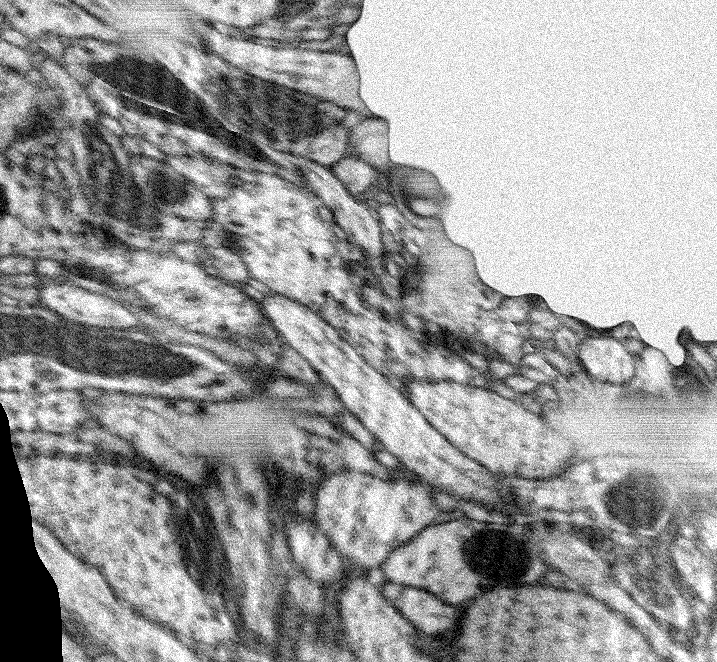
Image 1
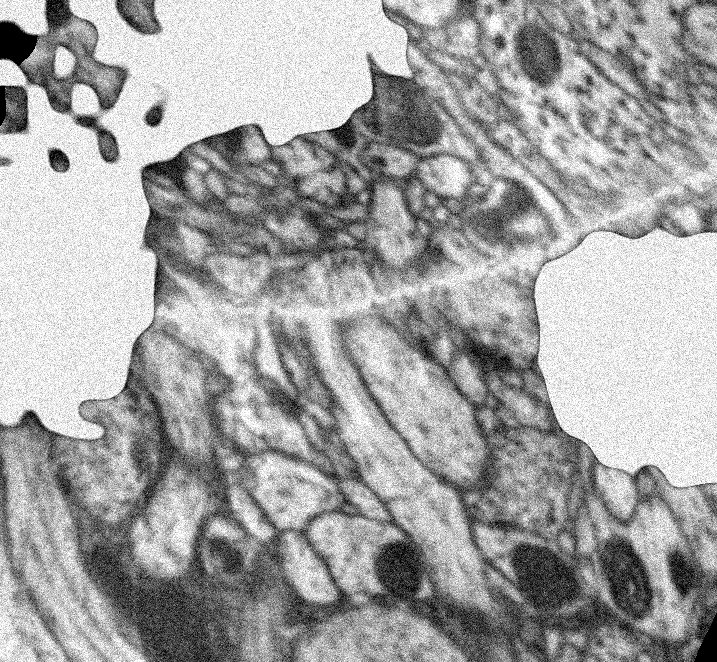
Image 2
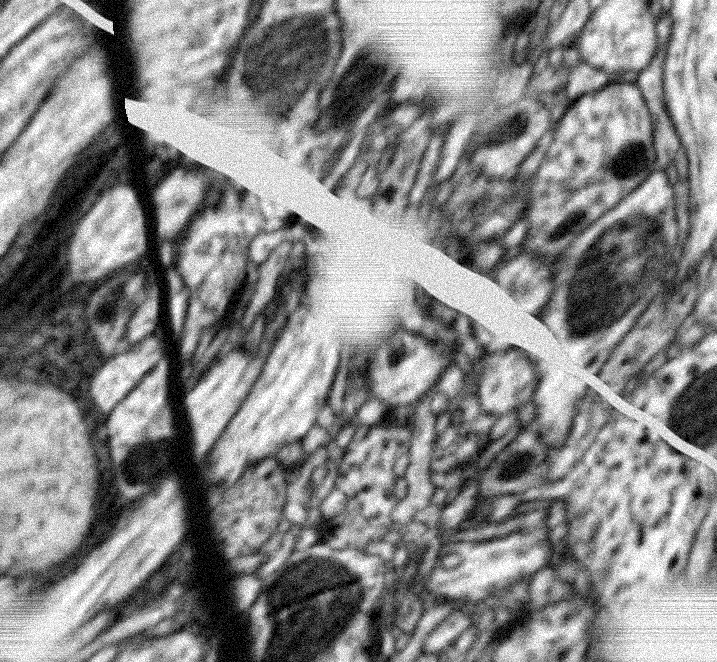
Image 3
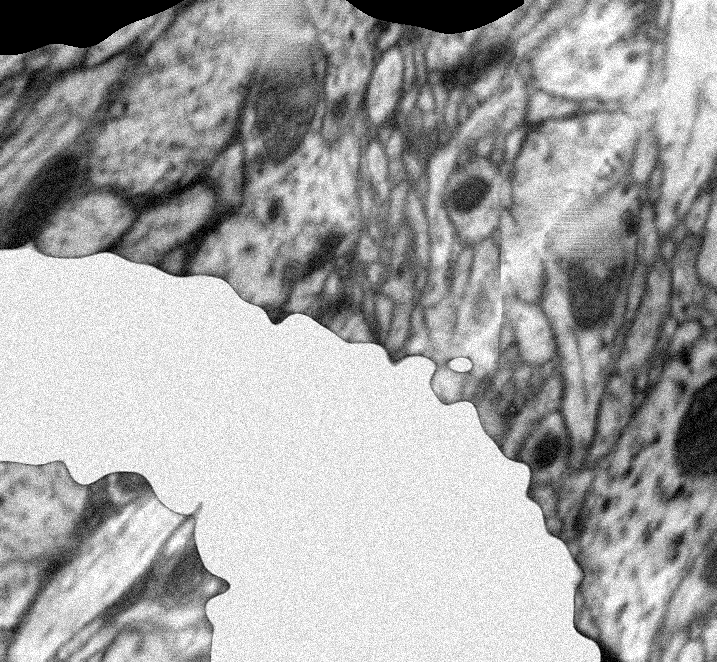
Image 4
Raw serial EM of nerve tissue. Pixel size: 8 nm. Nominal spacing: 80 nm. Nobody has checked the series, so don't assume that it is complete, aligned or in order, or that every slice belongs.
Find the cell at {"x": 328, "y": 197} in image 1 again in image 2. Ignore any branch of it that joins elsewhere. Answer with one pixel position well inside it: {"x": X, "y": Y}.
{"x": 392, "y": 235}

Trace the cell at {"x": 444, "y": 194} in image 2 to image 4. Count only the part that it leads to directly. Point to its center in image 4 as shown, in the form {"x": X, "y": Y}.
{"x": 535, "y": 337}

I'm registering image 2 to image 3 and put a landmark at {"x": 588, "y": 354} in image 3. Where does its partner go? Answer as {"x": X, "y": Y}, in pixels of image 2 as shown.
{"x": 456, "y": 137}

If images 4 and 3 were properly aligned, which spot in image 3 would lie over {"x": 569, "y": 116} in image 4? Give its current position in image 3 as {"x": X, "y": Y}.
{"x": 597, "y": 87}

